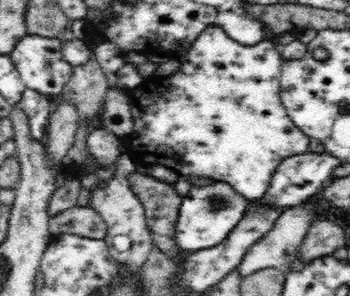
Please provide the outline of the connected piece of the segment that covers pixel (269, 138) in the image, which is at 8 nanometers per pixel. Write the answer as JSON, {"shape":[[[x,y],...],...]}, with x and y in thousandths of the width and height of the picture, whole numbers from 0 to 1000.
{"shape":[[[591,91],[591,101],[549,145],[549,162],[531,182],[509,193],[514,206],[514,240],[489,250],[486,260],[440,260],[409,274],[397,291],[371,297],[363,324],[369,328],[371,375],[383,399],[383,446],[377,453],[343,463],[346,483],[360,483],[366,530],[383,554],[389,547],[414,561],[474,561],[500,578],[517,601],[551,595],[606,598],[614,611],[654,622],[674,649],[683,649],[703,676],[729,679],[749,662],[769,632],[777,584],[789,574],[791,554],[806,537],[829,527],[857,524],[860,517],[886,514],[886,470],[857,443],[834,405],[826,399],[809,345],[803,341],[803,257],[809,233],[809,203],[800,186],[800,166],[774,139],[751,135],[749,145],[729,149],[726,159],[697,159],[671,135],[663,135],[629,91]]]}

